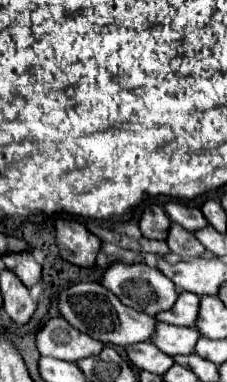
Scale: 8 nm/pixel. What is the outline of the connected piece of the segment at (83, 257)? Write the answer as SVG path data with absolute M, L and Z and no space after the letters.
M74 220L56 222L56 244L64 260L82 268L94 266L96 256L102 250L102 240Z

